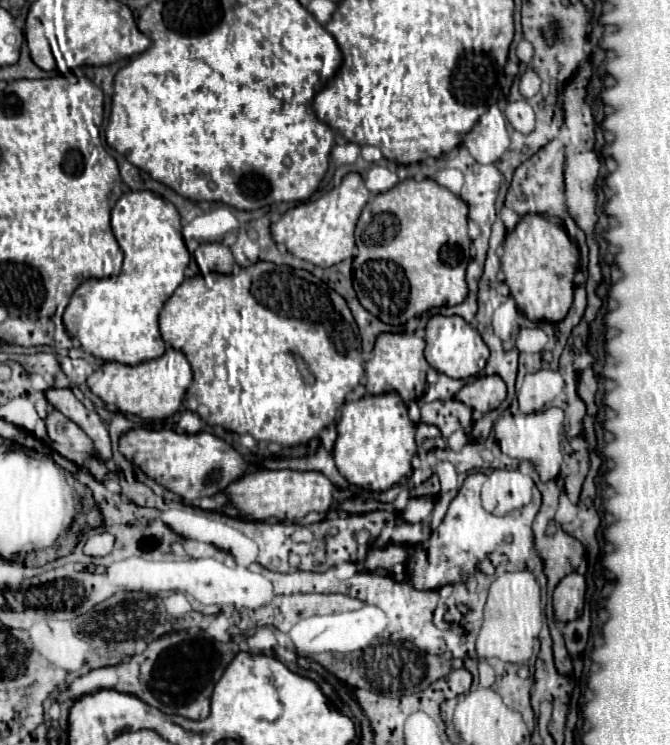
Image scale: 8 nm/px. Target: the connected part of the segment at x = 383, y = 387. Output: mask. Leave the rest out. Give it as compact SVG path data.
M382 333L376 339L372 359L364 363L366 391L372 395L396 391L404 403L416 401L426 389L428 361L424 359L424 339L418 333Z

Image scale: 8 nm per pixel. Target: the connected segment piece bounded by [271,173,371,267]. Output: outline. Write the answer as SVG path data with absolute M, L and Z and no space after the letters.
M348 173L338 187L324 193L320 199L288 209L271 226L273 239L277 244L286 239L286 247L292 255L306 259L318 267L338 265L340 261L354 255L354 227L370 194L368 187L364 185L364 179L358 173Z

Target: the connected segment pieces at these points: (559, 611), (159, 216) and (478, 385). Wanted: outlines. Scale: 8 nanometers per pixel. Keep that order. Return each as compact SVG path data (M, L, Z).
M580 573L566 575L554 591L554 615L560 621L576 619L584 609L586 579Z
M152 191L124 193L112 209L112 231L124 251L122 273L110 279L84 281L64 311L64 325L70 335L78 337L86 353L104 361L138 365L166 351L158 331L158 313L164 301L184 281L190 253L182 239L176 207Z
M484 375L462 387L456 399L476 411L488 413L506 399L506 383L502 383L500 375Z

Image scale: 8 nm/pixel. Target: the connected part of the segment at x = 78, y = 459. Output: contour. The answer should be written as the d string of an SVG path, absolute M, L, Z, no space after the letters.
M52 411L46 419L48 435L54 443L54 449L68 457L70 461L78 465L86 465L86 461L96 457L94 443L90 443L90 437L68 417L64 417L60 411Z

